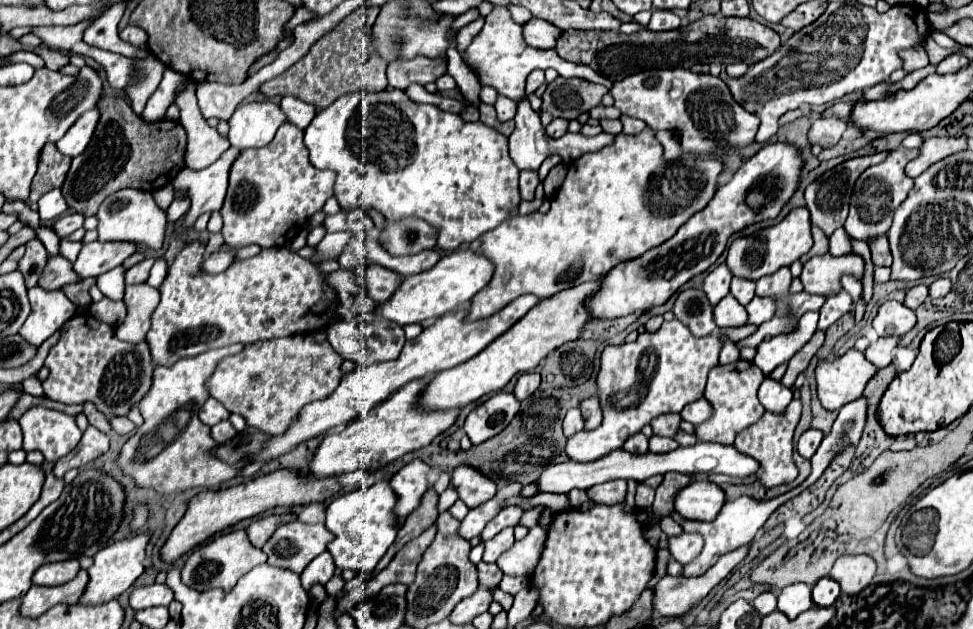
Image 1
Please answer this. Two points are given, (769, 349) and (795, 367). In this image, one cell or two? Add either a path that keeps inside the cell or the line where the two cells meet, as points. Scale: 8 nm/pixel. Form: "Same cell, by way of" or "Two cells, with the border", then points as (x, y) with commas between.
Two cells, with the border (788, 363), (790, 358), (812, 339), (812, 336), (818, 329)

